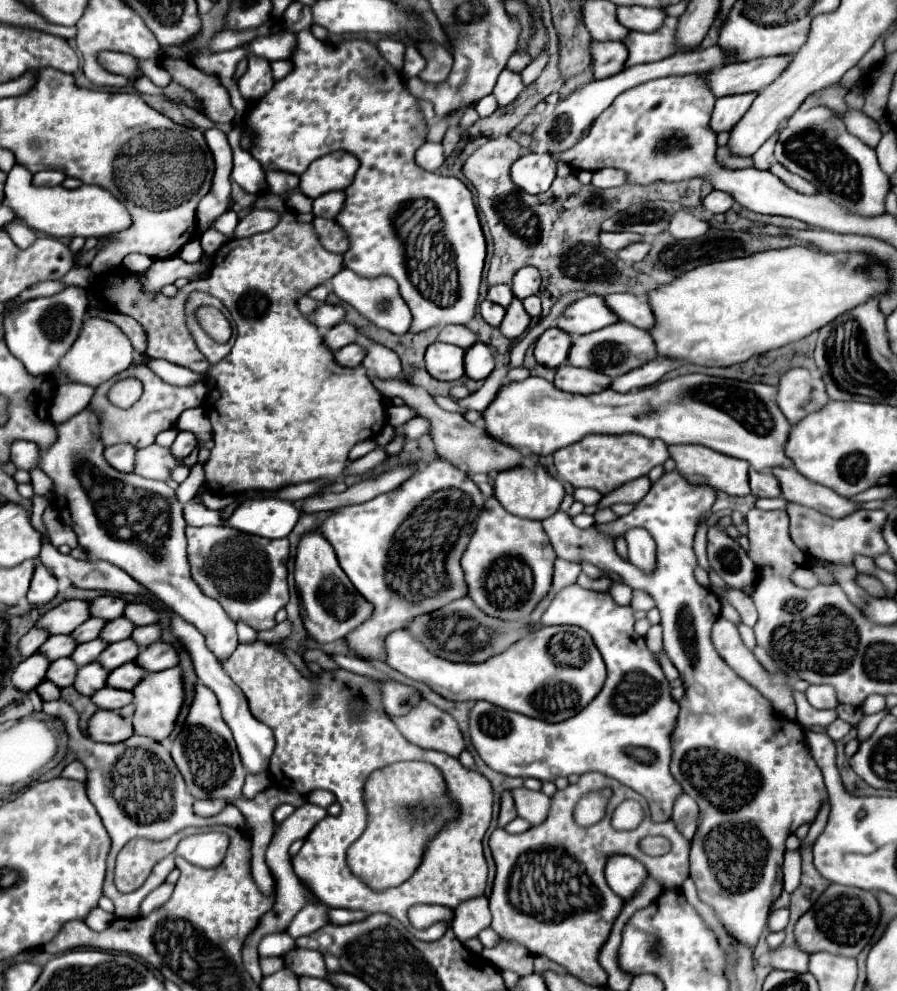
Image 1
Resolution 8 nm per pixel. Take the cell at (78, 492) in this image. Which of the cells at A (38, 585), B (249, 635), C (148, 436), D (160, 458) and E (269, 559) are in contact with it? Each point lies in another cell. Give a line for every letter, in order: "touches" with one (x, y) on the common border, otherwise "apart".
A: apart
B: touches (237, 632)
C: touches (101, 424)
D: touches (149, 478)
E: touches (199, 585)

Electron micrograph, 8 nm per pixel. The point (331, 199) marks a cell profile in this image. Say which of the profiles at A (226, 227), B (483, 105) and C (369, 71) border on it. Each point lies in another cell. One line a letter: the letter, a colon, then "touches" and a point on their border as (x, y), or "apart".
A: apart
B: apart
C: touches (343, 205)

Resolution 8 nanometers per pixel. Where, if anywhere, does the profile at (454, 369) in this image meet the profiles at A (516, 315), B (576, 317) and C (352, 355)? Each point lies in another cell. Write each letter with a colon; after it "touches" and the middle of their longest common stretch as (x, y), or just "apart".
A: apart
B: apart
C: apart

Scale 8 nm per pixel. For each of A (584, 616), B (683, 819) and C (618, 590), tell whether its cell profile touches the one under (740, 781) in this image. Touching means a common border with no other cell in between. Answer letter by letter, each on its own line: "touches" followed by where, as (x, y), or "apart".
A: touches (671, 750)
B: touches (697, 805)
C: touches (626, 583)

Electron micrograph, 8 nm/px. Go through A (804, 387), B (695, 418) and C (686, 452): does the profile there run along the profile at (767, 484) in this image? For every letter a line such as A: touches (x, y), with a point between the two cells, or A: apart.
A: apart
B: touches (759, 470)
C: touches (748, 480)

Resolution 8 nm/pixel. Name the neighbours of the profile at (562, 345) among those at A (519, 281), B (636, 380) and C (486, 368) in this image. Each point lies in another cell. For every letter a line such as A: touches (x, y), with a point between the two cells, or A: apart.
A: apart
B: apart
C: apart

